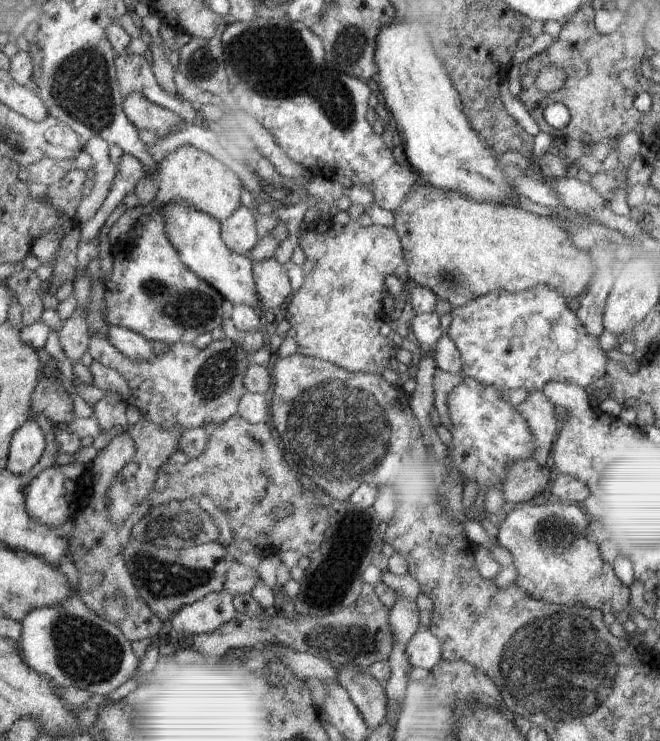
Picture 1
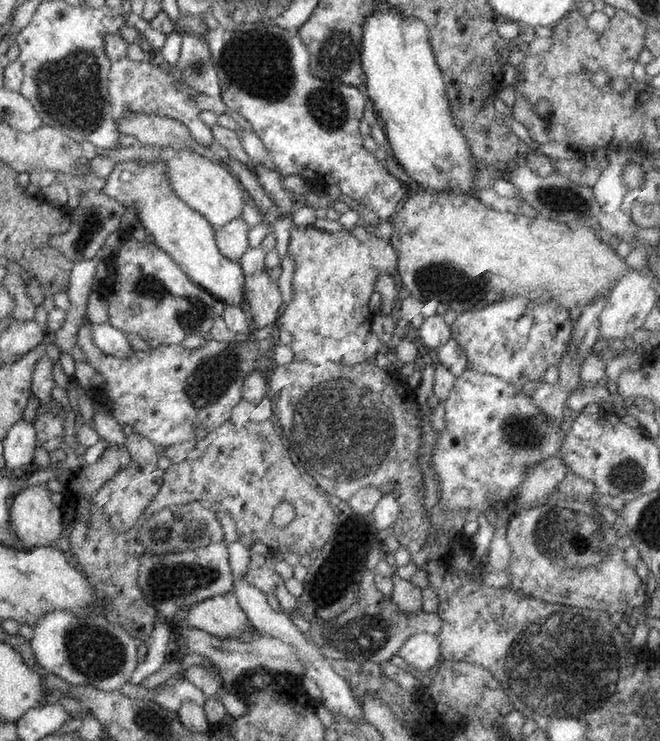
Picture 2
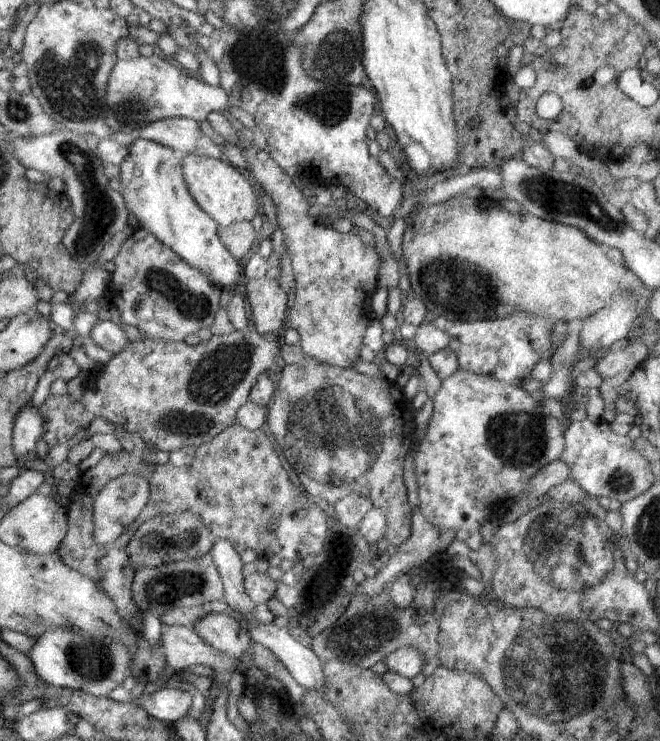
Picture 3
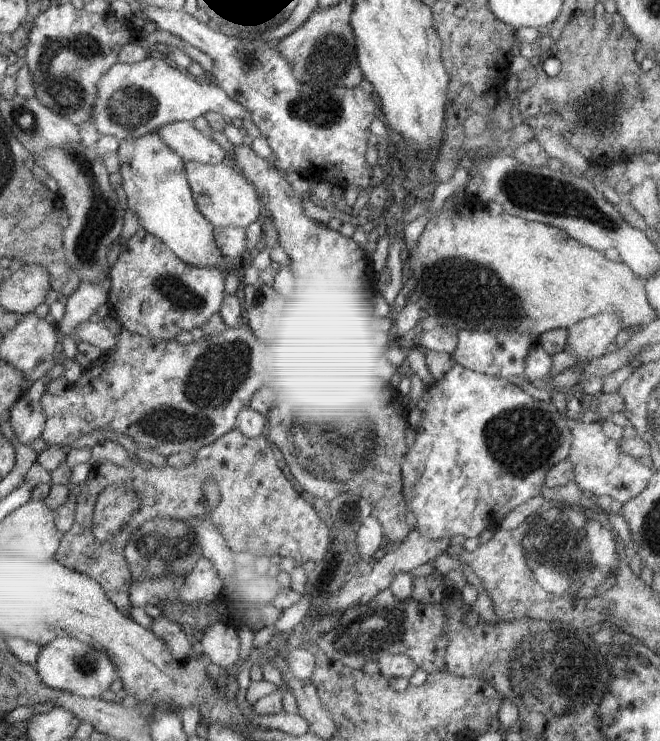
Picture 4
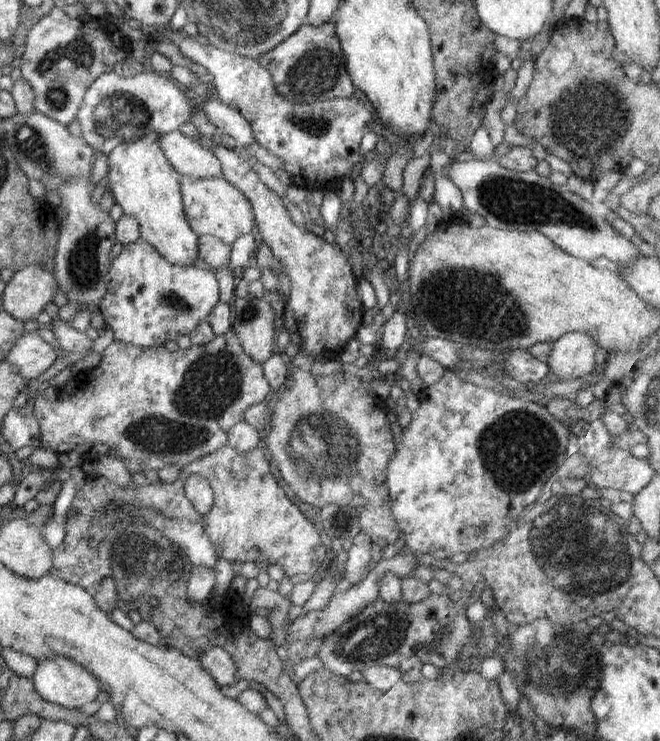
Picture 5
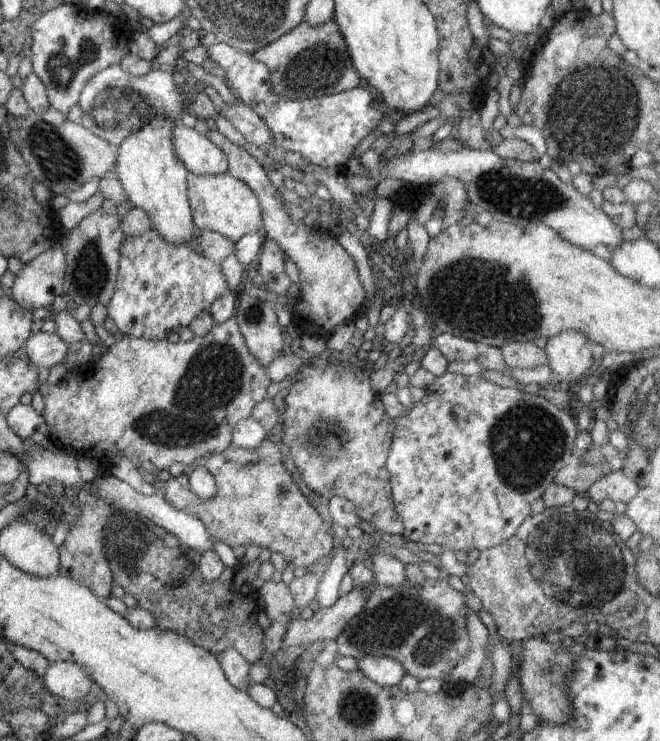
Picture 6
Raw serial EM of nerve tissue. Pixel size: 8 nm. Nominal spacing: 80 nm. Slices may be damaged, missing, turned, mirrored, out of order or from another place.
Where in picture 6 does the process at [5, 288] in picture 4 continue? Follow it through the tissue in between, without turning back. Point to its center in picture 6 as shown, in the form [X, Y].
[42, 280]

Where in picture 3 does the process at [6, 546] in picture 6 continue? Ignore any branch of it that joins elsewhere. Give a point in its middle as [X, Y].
[38, 526]

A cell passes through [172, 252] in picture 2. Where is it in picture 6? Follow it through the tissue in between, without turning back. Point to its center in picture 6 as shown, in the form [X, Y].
[156, 182]

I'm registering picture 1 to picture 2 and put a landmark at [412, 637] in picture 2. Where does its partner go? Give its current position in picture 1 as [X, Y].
[405, 641]

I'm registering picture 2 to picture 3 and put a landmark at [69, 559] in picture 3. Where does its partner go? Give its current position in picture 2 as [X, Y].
[76, 555]

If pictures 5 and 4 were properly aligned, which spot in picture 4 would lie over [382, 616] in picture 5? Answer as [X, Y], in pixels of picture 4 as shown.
[389, 608]

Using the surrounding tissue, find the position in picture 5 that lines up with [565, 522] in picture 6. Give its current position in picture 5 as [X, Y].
[572, 514]

